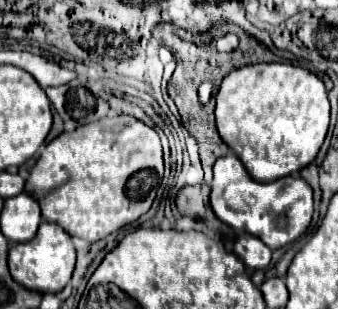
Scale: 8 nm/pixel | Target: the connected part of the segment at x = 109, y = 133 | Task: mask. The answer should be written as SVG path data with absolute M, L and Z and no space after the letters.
M118 115L80 125L72 133L62 133L52 139L40 153L36 165L30 169L24 191L38 201L44 221L60 225L72 237L94 243L144 215L156 197L162 175L164 163L158 133L136 117Z

